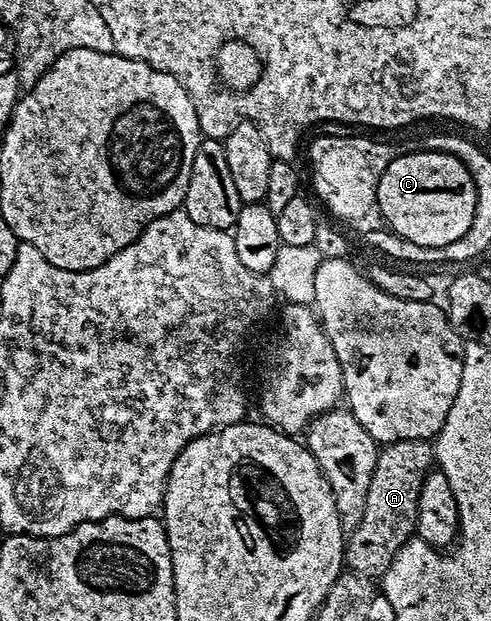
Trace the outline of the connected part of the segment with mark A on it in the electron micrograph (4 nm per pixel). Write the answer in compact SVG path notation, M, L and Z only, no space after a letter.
M401 439L386 442L380 448L373 467L373 479L369 479L365 515L361 515L361 523L357 523L357 527L345 537L343 563L350 572L372 579L382 578L397 551L401 551L406 541L416 536L417 499L421 495L421 483L425 483L427 474L432 472L435 460L431 441Z

